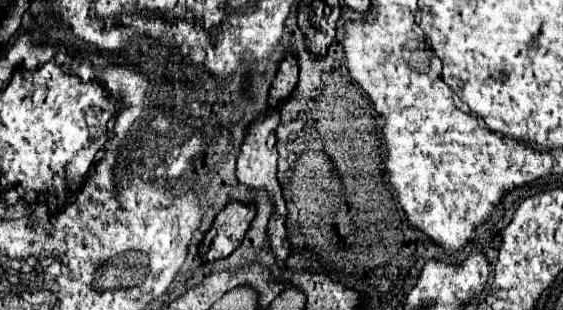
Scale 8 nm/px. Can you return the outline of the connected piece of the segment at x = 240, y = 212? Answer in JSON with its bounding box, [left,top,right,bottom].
[199,200,255,262]

